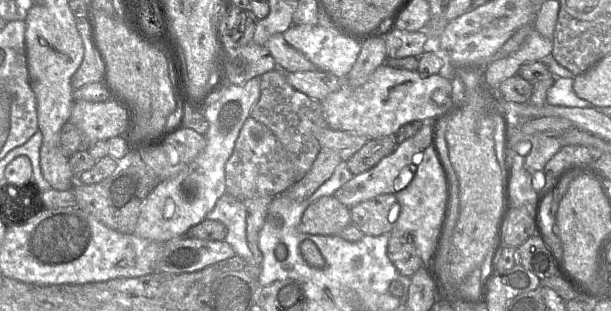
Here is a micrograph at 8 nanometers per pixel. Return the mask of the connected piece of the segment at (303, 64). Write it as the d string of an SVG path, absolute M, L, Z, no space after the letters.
M283 33L272 35L263 46L270 51L277 67L284 72L320 70L302 52L289 45Z

